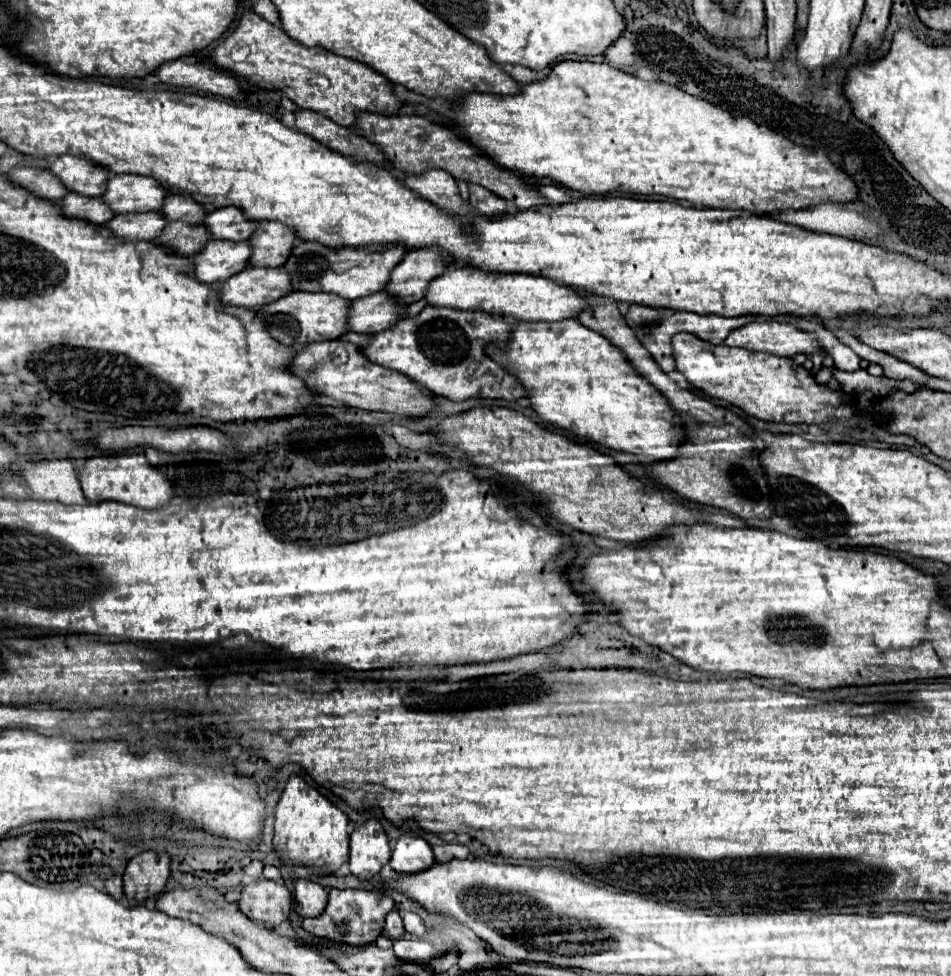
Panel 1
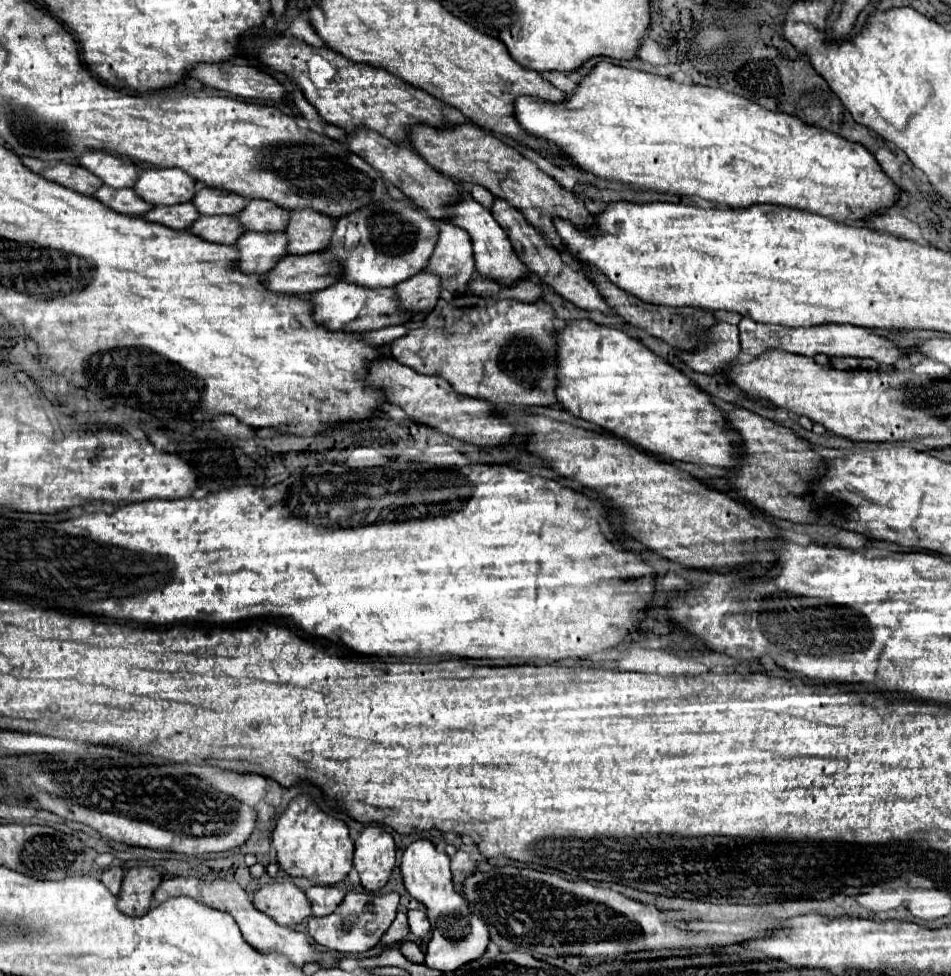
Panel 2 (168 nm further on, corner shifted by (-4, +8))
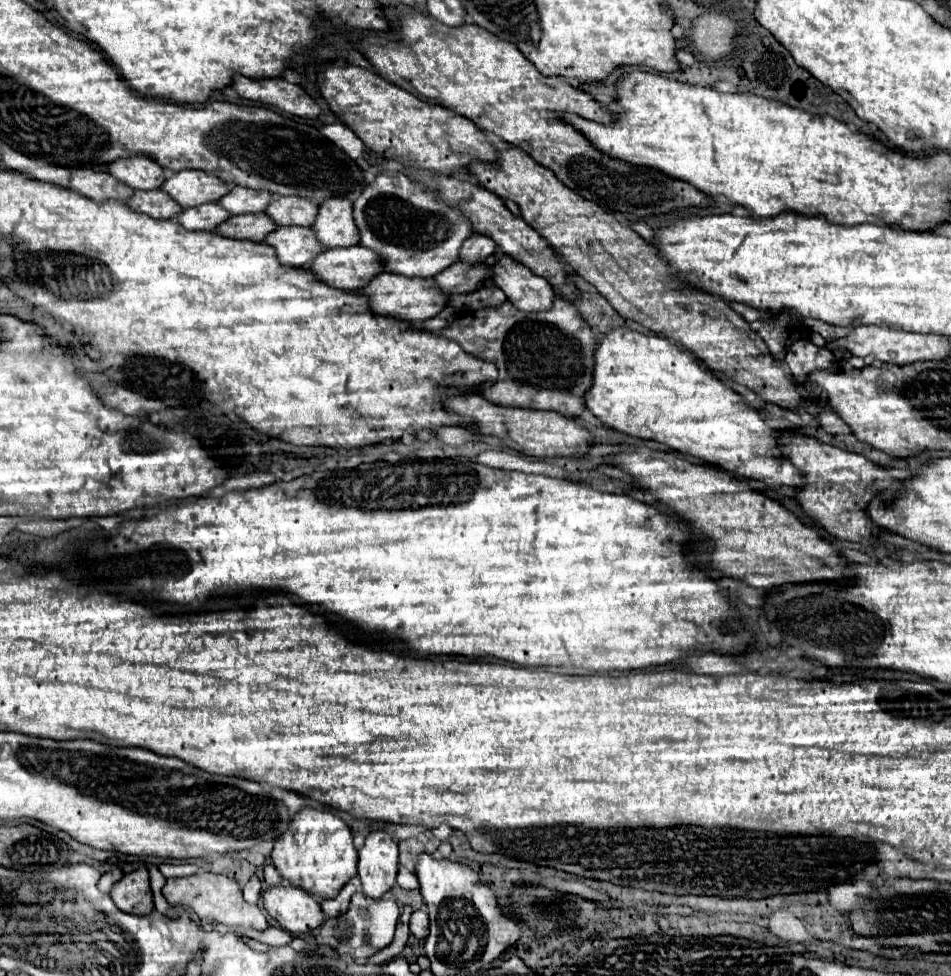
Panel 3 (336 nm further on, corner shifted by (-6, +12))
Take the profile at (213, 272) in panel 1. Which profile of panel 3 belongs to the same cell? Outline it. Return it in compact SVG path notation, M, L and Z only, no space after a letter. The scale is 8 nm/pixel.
M278 226L268 234L266 244L276 250L282 264L292 266L308 266L322 250L326 250L326 246L322 246L314 236L314 230L302 226Z

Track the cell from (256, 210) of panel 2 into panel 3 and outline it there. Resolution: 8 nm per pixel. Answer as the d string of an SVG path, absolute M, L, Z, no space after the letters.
M274 196L266 214L278 226L312 226L318 214L318 204L300 196Z

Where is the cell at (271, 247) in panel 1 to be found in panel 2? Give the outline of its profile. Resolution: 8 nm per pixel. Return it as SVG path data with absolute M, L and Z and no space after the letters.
M298 210L290 214L284 234L288 236L288 254L310 254L320 252L324 244L328 244L332 236L332 220L328 216L320 216L320 212Z

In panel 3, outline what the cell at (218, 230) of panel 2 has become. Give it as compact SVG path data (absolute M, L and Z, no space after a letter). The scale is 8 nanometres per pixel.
M262 212L262 214L242 214L232 216L228 222L218 226L218 234L224 234L228 238L238 240L252 240L252 242L264 242L264 238L274 232L278 226Z

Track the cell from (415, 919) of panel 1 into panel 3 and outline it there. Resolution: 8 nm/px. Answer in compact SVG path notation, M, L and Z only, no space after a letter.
M416 910L410 918L410 932L422 940L428 936L428 912L426 910Z

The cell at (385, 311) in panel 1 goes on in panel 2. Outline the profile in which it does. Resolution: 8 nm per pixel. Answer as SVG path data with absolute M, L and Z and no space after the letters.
M418 272L416 276L394 286L394 290L398 294L398 304L402 310L412 314L430 312L436 306L440 294L440 280L436 280L436 276Z

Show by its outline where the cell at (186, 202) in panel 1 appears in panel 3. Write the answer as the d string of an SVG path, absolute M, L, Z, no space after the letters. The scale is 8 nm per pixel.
M234 186L228 192L228 196L218 200L218 204L226 208L230 214L258 214L270 206L272 198L274 196L264 190L250 190L244 186Z

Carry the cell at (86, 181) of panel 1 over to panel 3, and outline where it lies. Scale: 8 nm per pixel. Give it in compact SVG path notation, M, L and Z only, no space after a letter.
M146 156L116 160L108 164L108 170L112 176L116 176L134 190L158 190L168 178L168 172L164 172L162 166Z

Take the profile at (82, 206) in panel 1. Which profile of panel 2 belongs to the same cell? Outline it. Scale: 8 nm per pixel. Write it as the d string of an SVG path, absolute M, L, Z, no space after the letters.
M102 186L102 188L98 188L92 196L94 196L96 200L100 200L104 206L112 208L114 212L118 212L118 214L142 216L142 214L148 212L148 208L150 208L150 204L142 202L142 200L132 192L132 188L114 190L114 188Z

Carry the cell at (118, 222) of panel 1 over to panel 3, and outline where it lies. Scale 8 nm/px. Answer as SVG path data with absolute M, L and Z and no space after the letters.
M202 204L198 208L188 208L178 216L178 222L188 230L210 230L214 232L224 220L230 218L230 212L220 204Z

